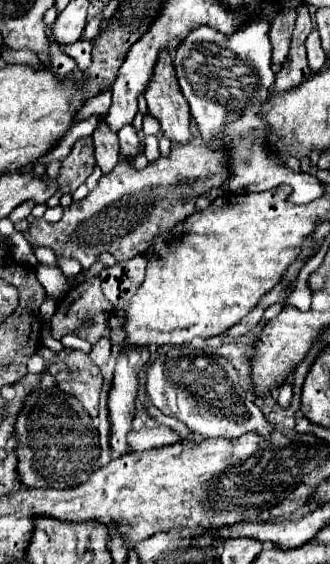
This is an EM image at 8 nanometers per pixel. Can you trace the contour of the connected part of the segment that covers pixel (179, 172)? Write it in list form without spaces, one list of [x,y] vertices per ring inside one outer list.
[[[194,132],[188,144],[172,144],[170,156],[160,156],[144,170],[136,170],[132,162],[120,160],[110,174],[100,178],[98,186],[82,202],[72,202],[64,210],[60,222],[50,224],[44,218],[36,218],[34,226],[24,232],[24,238],[34,248],[52,248],[58,258],[76,258],[84,270],[90,268],[102,252],[110,252],[116,260],[128,260],[136,254],[142,254],[150,246],[154,236],[168,232],[174,224],[190,216],[196,210],[196,200],[214,188],[222,188],[222,182],[226,182],[226,162],[222,162],[222,150],[218,150],[218,146],[206,146],[206,142],[202,142],[202,136]]]

